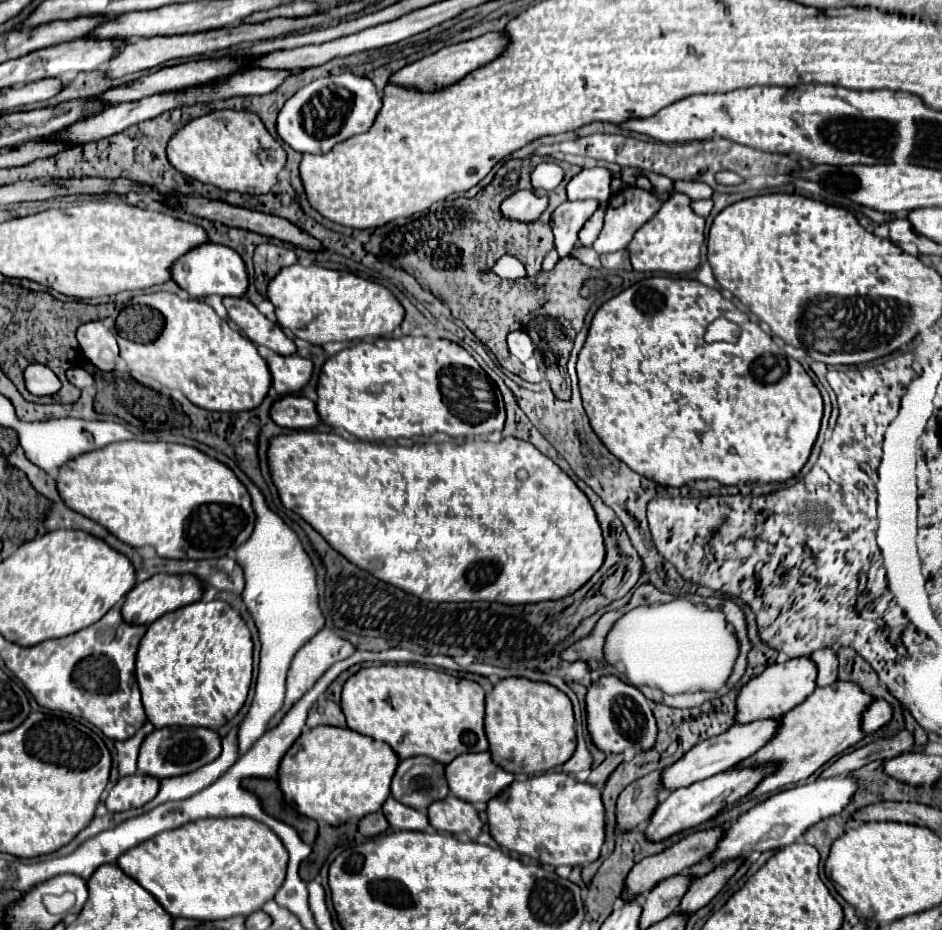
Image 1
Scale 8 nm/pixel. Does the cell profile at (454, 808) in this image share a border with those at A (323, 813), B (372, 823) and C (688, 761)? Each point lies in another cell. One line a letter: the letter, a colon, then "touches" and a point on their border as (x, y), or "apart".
A: apart
B: apart
C: apart

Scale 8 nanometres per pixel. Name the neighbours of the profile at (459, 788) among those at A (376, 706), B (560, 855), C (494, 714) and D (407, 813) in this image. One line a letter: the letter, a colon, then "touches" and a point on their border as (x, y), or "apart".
A: touches (464, 753)
B: touches (499, 790)
C: touches (499, 765)
D: apart

